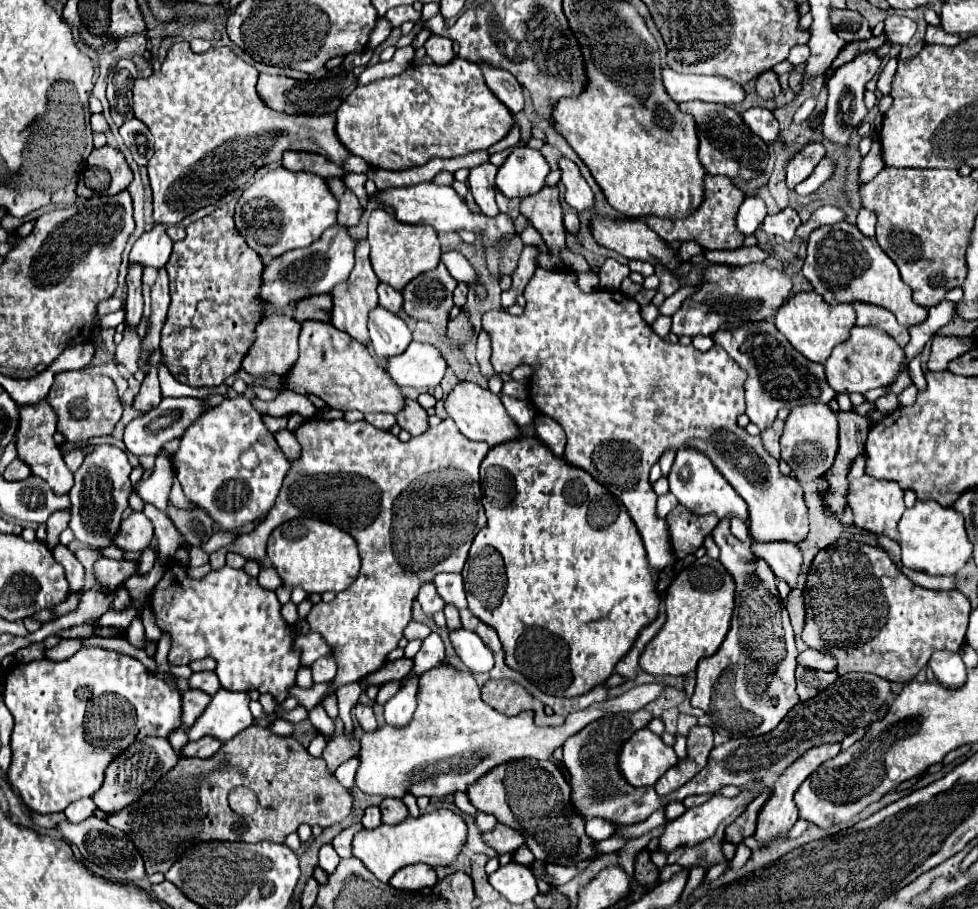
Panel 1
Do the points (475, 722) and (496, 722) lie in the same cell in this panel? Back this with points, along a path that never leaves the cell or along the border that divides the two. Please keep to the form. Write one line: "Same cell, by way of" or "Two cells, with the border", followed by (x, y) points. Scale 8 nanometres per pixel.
Same cell, by way of (486, 724)

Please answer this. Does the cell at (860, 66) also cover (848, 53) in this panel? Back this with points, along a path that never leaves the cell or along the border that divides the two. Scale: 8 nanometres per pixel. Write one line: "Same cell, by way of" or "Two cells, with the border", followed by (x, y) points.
Two cells, with the border (827, 85), (829, 79), (833, 77), (833, 73), (841, 65), (853, 61), (855, 55), (859, 55), (859, 53), (865, 53), (869, 49), (876, 49)

